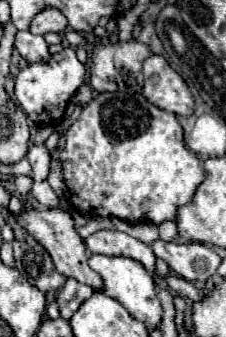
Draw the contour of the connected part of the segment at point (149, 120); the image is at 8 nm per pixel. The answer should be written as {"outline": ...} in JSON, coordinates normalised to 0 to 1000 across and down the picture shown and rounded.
{"outline":[[[460,273],[407,291],[301,380],[283,439],[248,439],[221,469],[265,481],[292,582],[363,641],[513,641],[566,659],[673,659],[699,671],[735,653],[779,653],[788,617],[850,599],[867,558],[903,534],[894,475],[823,439],[788,350],[690,320],[628,279],[531,285]]]}

